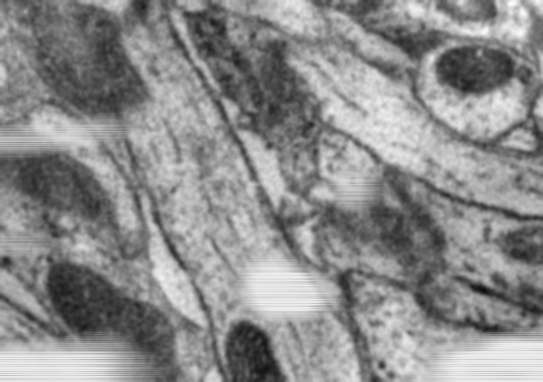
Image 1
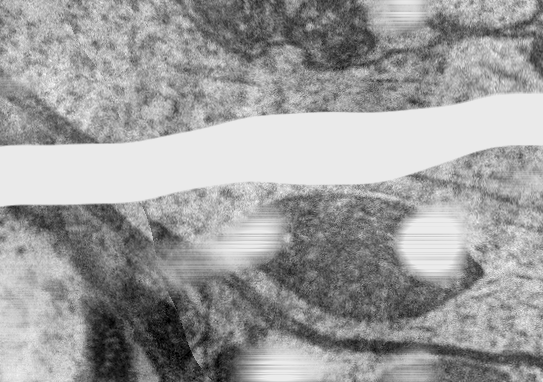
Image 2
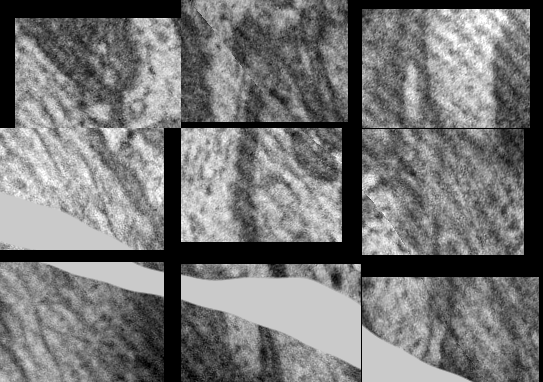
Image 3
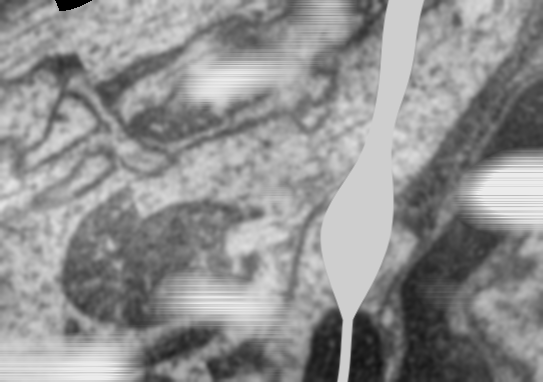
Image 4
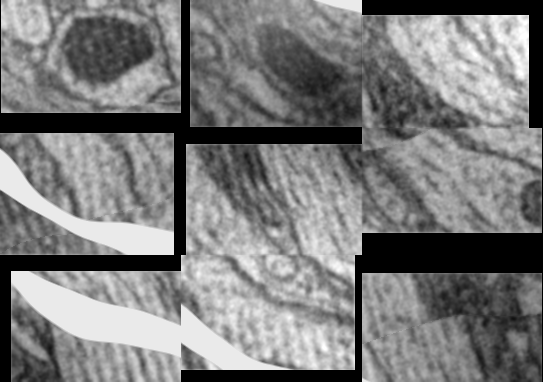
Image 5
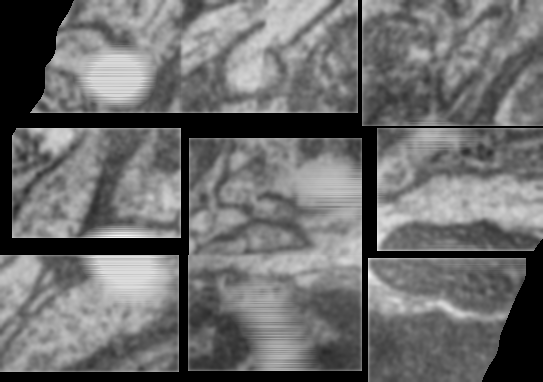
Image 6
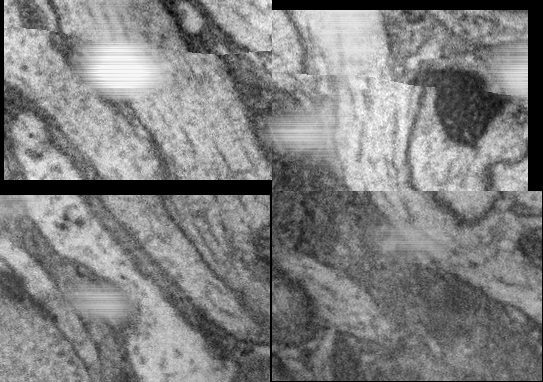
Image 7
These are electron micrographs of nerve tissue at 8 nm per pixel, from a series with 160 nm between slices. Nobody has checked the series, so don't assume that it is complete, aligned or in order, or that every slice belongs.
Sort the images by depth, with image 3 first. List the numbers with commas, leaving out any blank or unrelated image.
3, 7, 5, 1, 6, 4, 2

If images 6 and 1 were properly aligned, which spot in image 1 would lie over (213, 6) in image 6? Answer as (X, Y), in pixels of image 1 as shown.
(426, 69)

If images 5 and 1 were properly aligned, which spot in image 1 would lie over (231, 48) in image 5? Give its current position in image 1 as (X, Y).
(31, 295)

